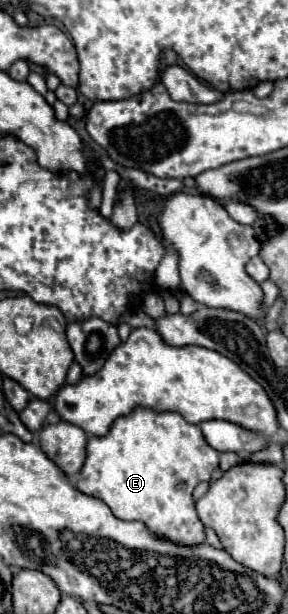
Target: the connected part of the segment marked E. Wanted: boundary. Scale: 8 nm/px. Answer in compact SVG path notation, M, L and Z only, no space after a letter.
M137 407L129 415L117 417L107 435L89 437L87 461L79 473L77 489L89 497L101 499L121 521L143 521L155 535L173 539L175 543L197 545L205 541L205 533L191 493L195 485L207 481L217 467L219 453L209 447L199 425L187 423L175 411L153 411Z

